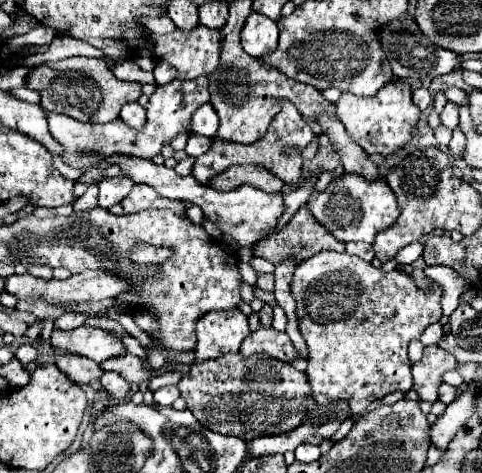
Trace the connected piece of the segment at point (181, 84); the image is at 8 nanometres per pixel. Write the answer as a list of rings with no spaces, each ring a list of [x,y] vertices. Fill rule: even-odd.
[[[201,76],[197,80],[173,80],[165,86],[157,86],[151,102],[147,106],[147,124],[141,132],[133,132],[125,122],[121,122],[119,118],[107,124],[87,124],[87,122],[79,122],[73,120],[69,116],[63,114],[47,114],[49,120],[49,130],[53,134],[53,138],[63,144],[65,148],[65,164],[73,166],[73,168],[91,168],[97,162],[103,162],[105,156],[121,152],[121,154],[133,154],[133,156],[141,156],[141,158],[151,158],[155,154],[161,152],[161,146],[165,142],[171,142],[175,138],[175,134],[189,130],[189,122],[191,122],[191,114],[203,106],[205,102],[209,102],[209,90],[207,90],[207,76]],[[87,150],[97,150],[97,156],[87,156]]]

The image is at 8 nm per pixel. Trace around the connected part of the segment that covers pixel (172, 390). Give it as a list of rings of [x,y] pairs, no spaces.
[[[165,386],[165,388],[161,388],[161,390],[155,390],[155,402],[157,402],[157,404],[171,406],[175,398],[179,398],[177,386]]]

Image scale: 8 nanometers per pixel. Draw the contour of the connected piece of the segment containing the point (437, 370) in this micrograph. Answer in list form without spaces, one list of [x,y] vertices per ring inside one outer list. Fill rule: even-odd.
[[[427,346],[423,350],[423,358],[413,366],[413,390],[421,400],[435,402],[437,388],[441,384],[441,374],[453,370],[457,360],[439,346]]]

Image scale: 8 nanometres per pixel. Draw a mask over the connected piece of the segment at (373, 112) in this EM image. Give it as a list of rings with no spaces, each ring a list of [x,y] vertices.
[[[389,82],[375,96],[351,96],[343,94],[337,102],[337,118],[345,126],[347,134],[369,154],[389,156],[411,142],[421,110],[411,100],[411,86],[405,82]]]

